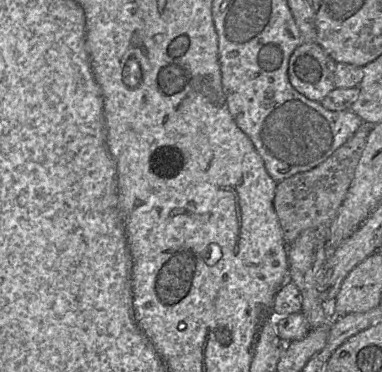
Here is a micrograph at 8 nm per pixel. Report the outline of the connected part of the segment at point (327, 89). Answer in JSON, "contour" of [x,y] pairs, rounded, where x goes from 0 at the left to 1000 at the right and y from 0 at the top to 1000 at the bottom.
{"contour":[[[793,113],[770,134],[757,161],[759,223],[806,266],[840,277],[877,237],[880,172],[830,113]]]}

